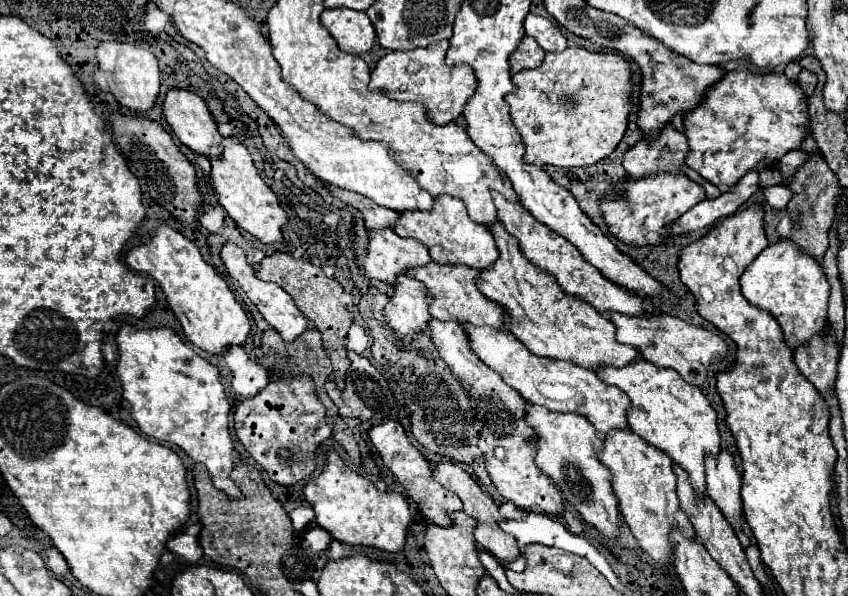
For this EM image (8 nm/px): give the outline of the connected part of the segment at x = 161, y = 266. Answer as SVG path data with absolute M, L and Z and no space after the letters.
M161 223L149 237L147 245L137 245L127 251L127 265L135 271L151 275L163 289L169 307L183 325L191 343L209 353L221 353L227 345L243 345L251 325L247 313L237 303L225 279L203 261L199 247L185 235Z

